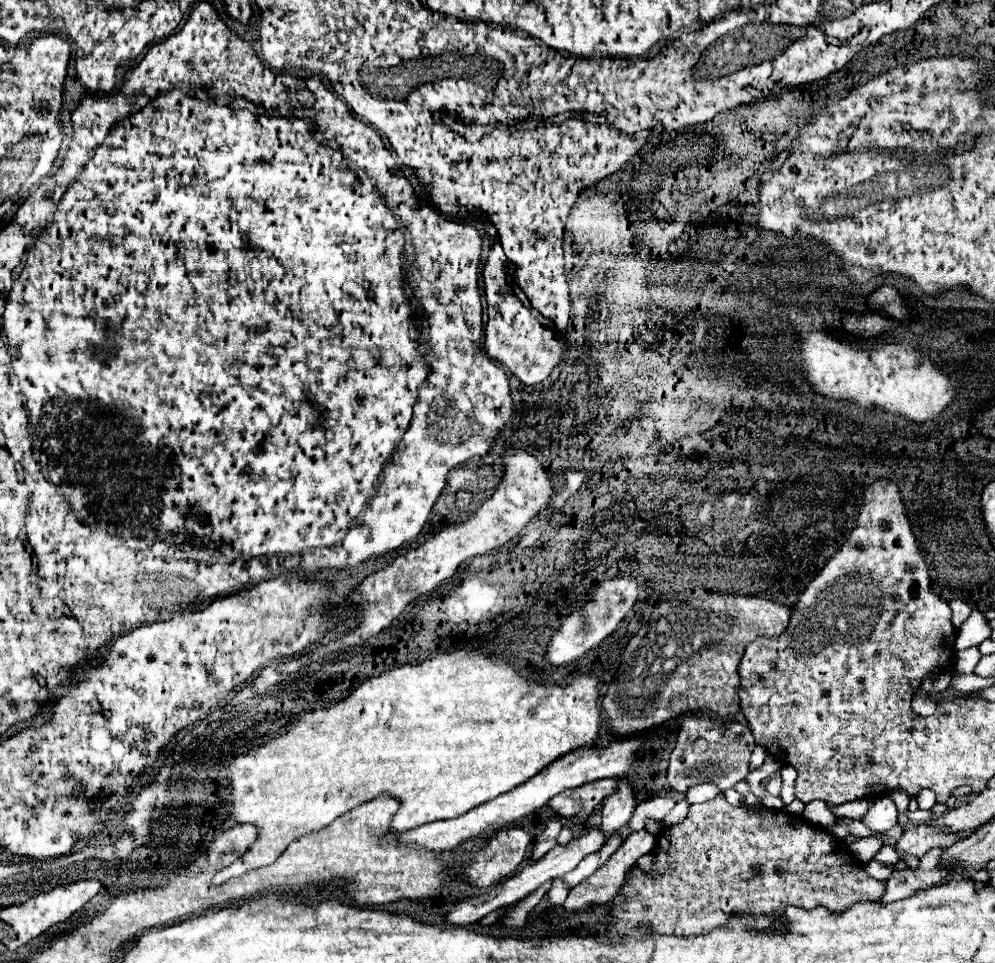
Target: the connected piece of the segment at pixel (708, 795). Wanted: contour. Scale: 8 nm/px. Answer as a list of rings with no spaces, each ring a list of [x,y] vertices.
[[[701,784],[701,786],[693,786],[687,792],[687,798],[691,802],[705,802],[705,800],[713,800],[719,794],[717,784]]]

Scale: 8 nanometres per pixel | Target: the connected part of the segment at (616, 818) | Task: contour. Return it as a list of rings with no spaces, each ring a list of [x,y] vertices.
[[[619,778],[617,780],[617,790],[607,796],[601,804],[601,814],[603,814],[603,832],[607,836],[617,834],[629,820],[633,808],[635,808],[637,800],[633,794],[633,788],[629,784],[627,778]]]

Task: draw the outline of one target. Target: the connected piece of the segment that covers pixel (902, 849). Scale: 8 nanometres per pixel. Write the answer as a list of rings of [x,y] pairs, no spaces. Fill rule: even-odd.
[[[909,824],[905,828],[901,840],[897,842],[895,850],[897,850],[899,856],[911,854],[911,856],[921,858],[927,850],[931,850],[931,848],[949,848],[957,840],[959,840],[957,832],[943,832],[943,830],[927,826],[927,824],[923,824],[923,826]]]

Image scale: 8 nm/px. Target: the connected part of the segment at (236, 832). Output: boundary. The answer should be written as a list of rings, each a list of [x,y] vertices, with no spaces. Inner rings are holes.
[[[237,824],[227,832],[219,832],[211,846],[215,852],[233,852],[231,860],[235,862],[237,860],[235,856],[243,856],[243,852],[251,848],[255,836],[257,836],[257,828],[253,824]]]

